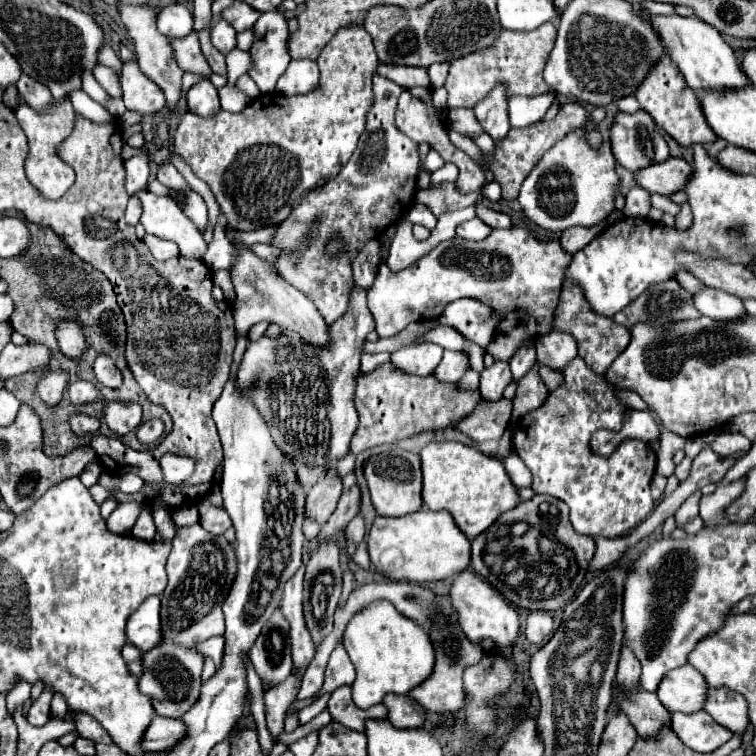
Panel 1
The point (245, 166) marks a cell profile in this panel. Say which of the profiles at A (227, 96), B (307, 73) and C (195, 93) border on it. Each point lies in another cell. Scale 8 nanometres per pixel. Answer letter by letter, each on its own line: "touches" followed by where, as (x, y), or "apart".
A: touches (237, 111)
B: touches (306, 92)
C: touches (203, 116)

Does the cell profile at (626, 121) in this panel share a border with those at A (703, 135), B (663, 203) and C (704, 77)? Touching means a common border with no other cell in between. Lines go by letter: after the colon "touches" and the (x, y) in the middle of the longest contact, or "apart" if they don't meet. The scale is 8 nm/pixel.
A: touches (651, 117)
B: apart
C: apart

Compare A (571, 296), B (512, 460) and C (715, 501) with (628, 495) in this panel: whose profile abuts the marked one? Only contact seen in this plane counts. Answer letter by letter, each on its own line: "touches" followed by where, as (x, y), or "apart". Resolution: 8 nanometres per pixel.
A: touches (590, 366)
B: touches (525, 465)
C: apart

